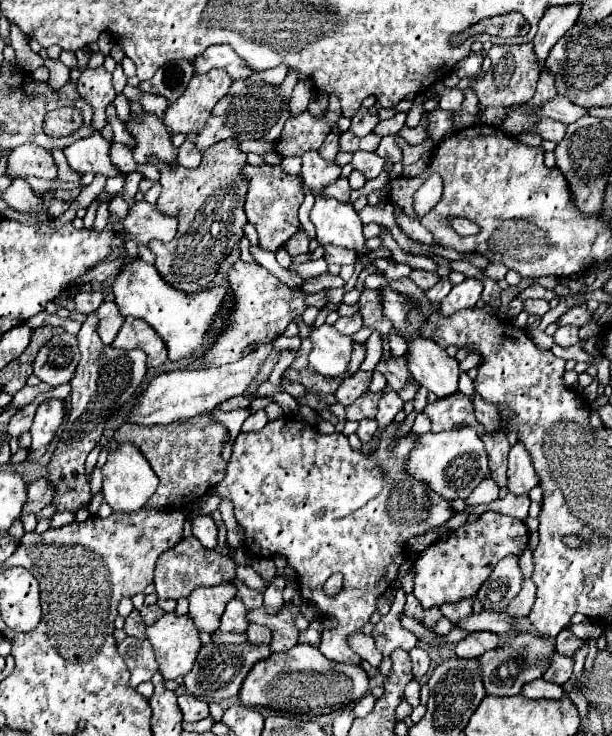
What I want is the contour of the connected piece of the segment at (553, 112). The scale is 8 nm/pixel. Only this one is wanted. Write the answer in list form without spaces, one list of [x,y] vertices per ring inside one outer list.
[[[557,96],[557,98],[553,98],[549,104],[543,106],[541,118],[543,118],[543,116],[545,116],[545,118],[561,120],[563,124],[571,124],[571,122],[587,116],[587,110],[575,106],[575,104],[569,102],[565,96]]]

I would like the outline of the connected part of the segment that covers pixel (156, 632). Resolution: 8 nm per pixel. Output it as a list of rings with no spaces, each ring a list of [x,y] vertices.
[[[163,614],[155,624],[147,626],[147,638],[165,680],[185,676],[193,668],[201,642],[199,630],[189,616]]]

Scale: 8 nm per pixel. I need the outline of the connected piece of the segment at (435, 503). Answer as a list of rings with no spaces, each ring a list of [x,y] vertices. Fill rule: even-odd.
[[[287,416],[277,418],[277,420],[273,420],[273,422],[267,422],[267,424],[265,424],[261,430],[257,430],[257,432],[241,432],[241,434],[235,438],[233,456],[231,456],[231,462],[227,464],[227,474],[225,474],[225,478],[217,484],[217,490],[215,490],[215,494],[223,496],[223,498],[229,498],[229,500],[233,502],[233,506],[235,506],[235,518],[237,518],[239,526],[243,528],[243,534],[245,534],[245,548],[247,548],[247,552],[249,552],[249,554],[255,554],[255,556],[265,556],[265,558],[277,556],[277,554],[285,556],[285,558],[289,560],[289,566],[295,570],[295,574],[297,574],[297,578],[299,578],[301,596],[303,596],[305,600],[315,602],[315,604],[321,608],[323,614],[335,616],[335,618],[339,620],[339,626],[337,626],[337,628],[333,628],[333,630],[323,630],[321,646],[319,646],[319,650],[323,652],[323,656],[327,656],[329,660],[335,660],[335,662],[359,664],[359,656],[347,646],[347,636],[353,634],[355,630],[361,630],[363,624],[369,622],[369,616],[375,612],[377,598],[379,598],[381,594],[385,594],[385,592],[391,588],[391,582],[395,580],[399,566],[401,566],[401,564],[405,562],[405,558],[407,558],[407,556],[405,556],[405,542],[407,542],[411,536],[425,534],[425,532],[429,532],[429,530],[433,530],[433,528],[443,526],[443,524],[453,516],[453,512],[451,512],[447,500],[435,496],[425,484],[421,484],[421,482],[417,482],[415,478],[407,476],[407,472],[403,470],[403,462],[407,460],[409,450],[413,450],[413,446],[417,444],[417,436],[415,436],[413,432],[409,432],[409,434],[405,434],[405,436],[401,436],[401,438],[393,438],[393,434],[395,434],[395,430],[397,430],[399,426],[401,426],[401,424],[395,424],[395,422],[389,424],[387,430],[385,430],[383,436],[381,436],[379,448],[377,448],[373,454],[363,456],[359,450],[351,450],[347,438],[345,438],[341,432],[335,432],[335,434],[317,434],[317,428],[311,426],[311,424],[307,424],[307,422],[299,422],[299,420],[287,418]],[[335,572],[341,572],[341,574],[345,576],[345,580],[343,580],[343,590],[341,590],[335,598],[329,598],[329,596],[323,592],[323,584],[325,584],[325,580],[327,580],[331,574],[335,574]]]

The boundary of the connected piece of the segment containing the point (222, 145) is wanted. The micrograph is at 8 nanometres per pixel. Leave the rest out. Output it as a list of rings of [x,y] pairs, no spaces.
[[[223,140],[205,150],[203,162],[195,170],[183,166],[169,168],[163,166],[163,162],[151,162],[161,170],[159,182],[163,186],[155,206],[159,206],[163,214],[179,218],[175,240],[169,244],[157,240],[149,242],[149,250],[155,254],[155,268],[171,288],[185,294],[205,290],[215,278],[225,256],[243,236],[243,224],[247,222],[243,210],[247,182],[241,176],[241,168],[247,164],[245,156],[247,154],[239,150],[237,140]]]

